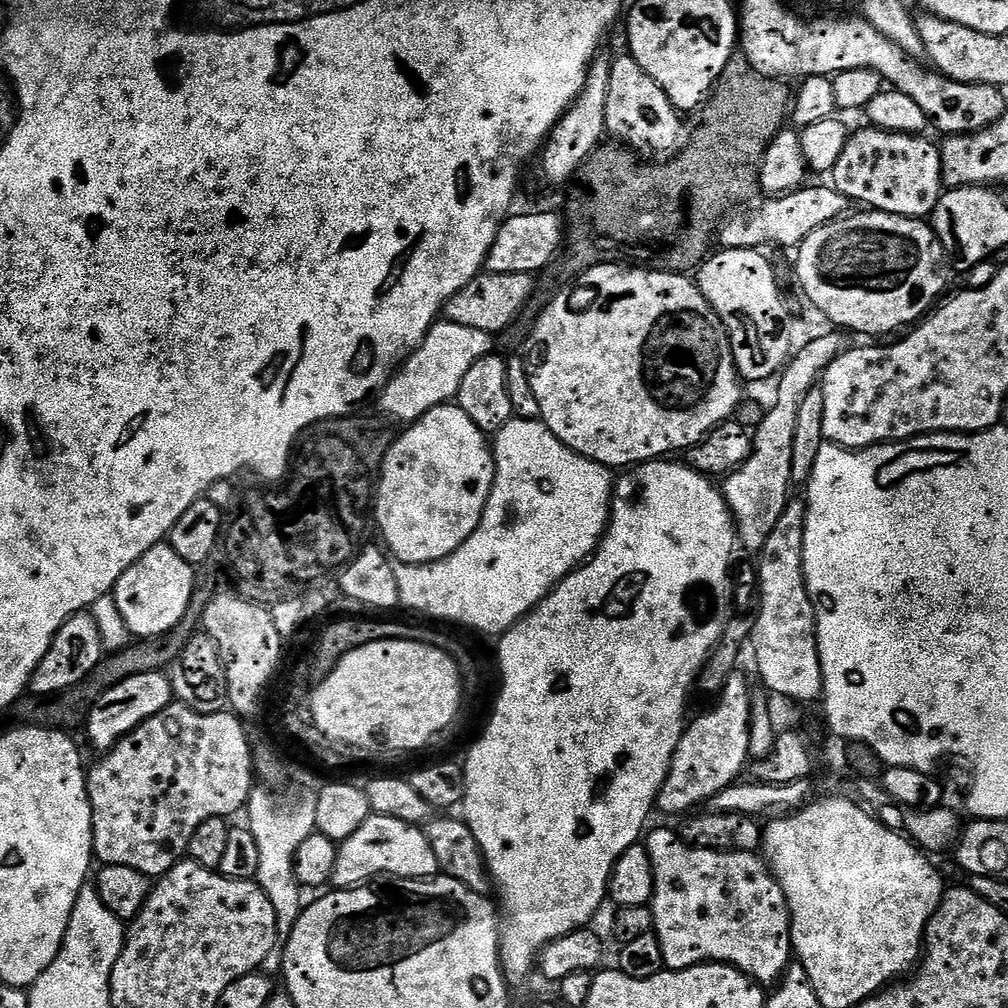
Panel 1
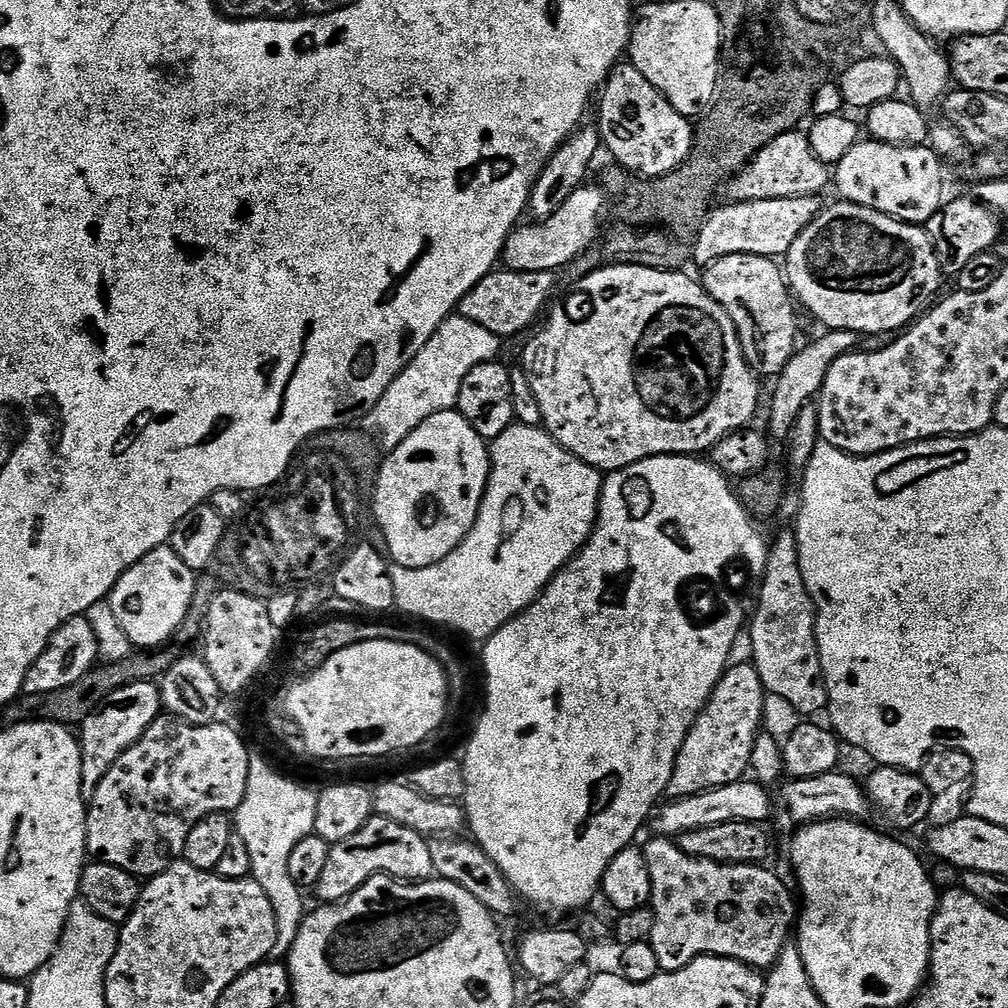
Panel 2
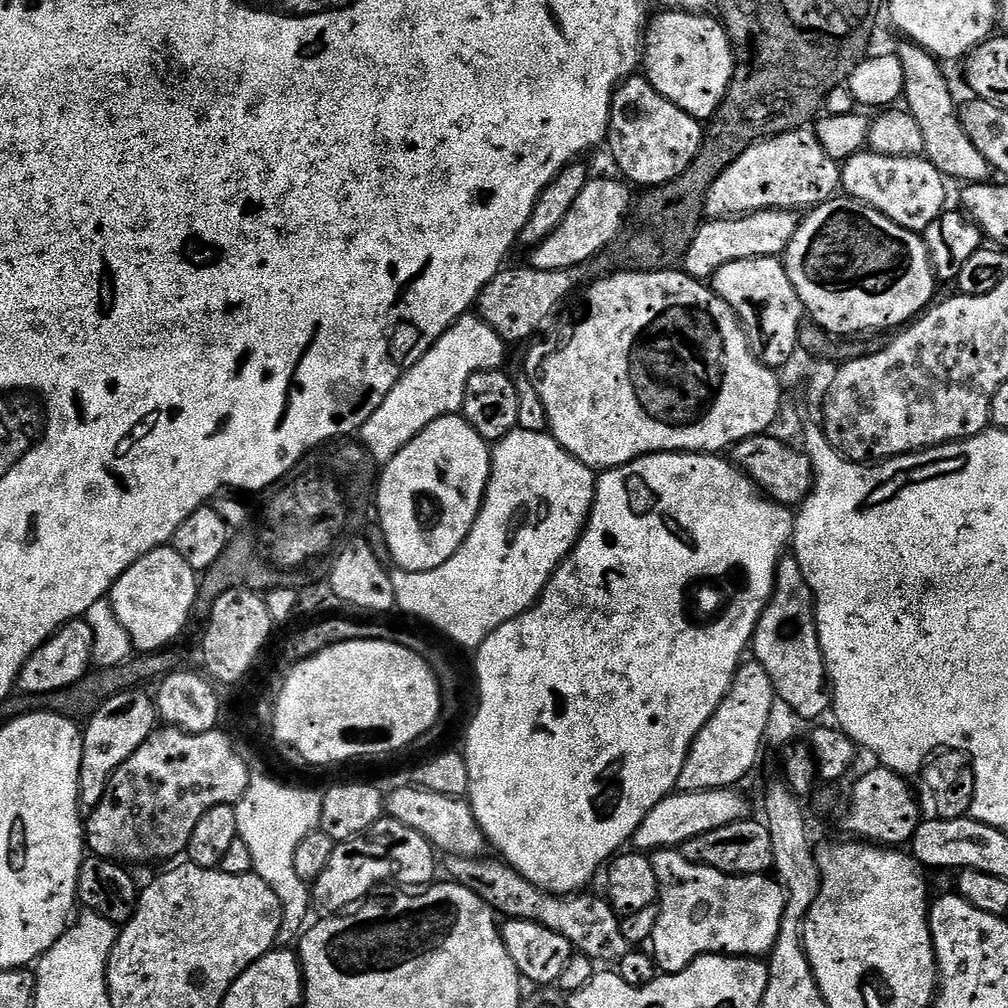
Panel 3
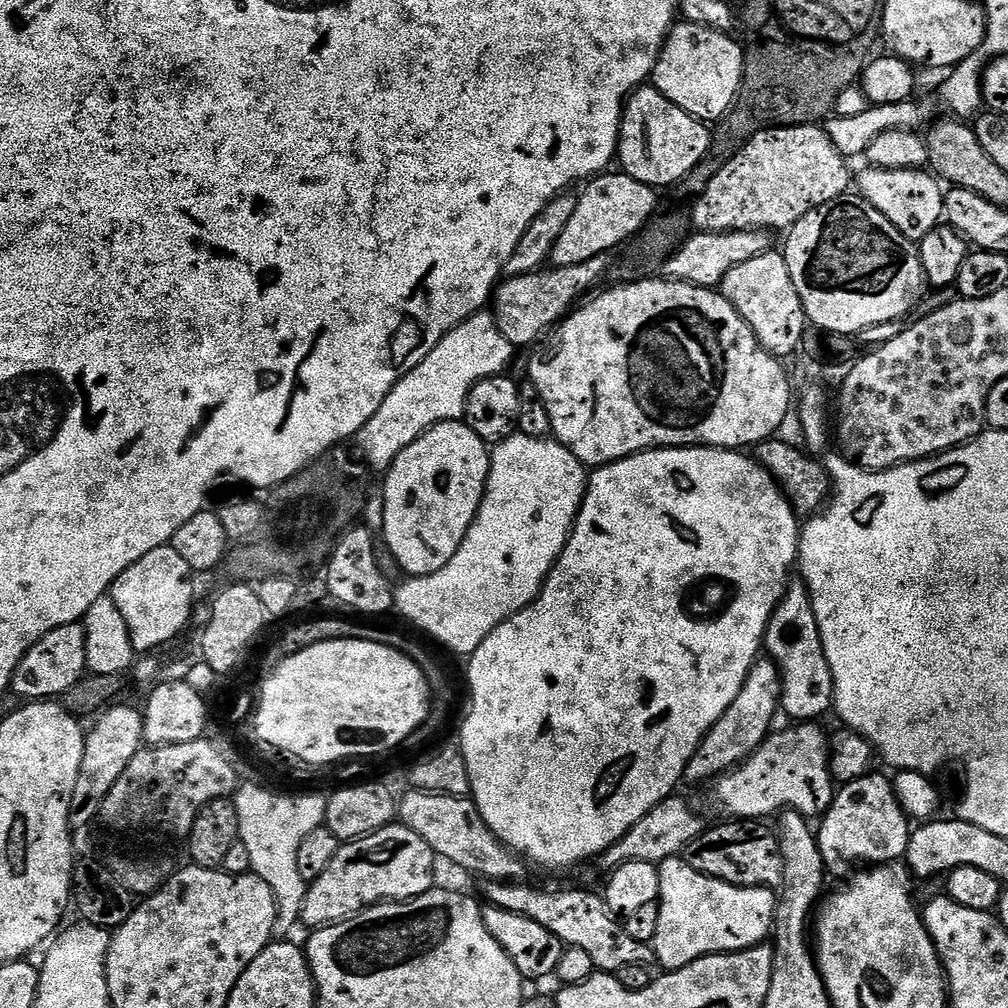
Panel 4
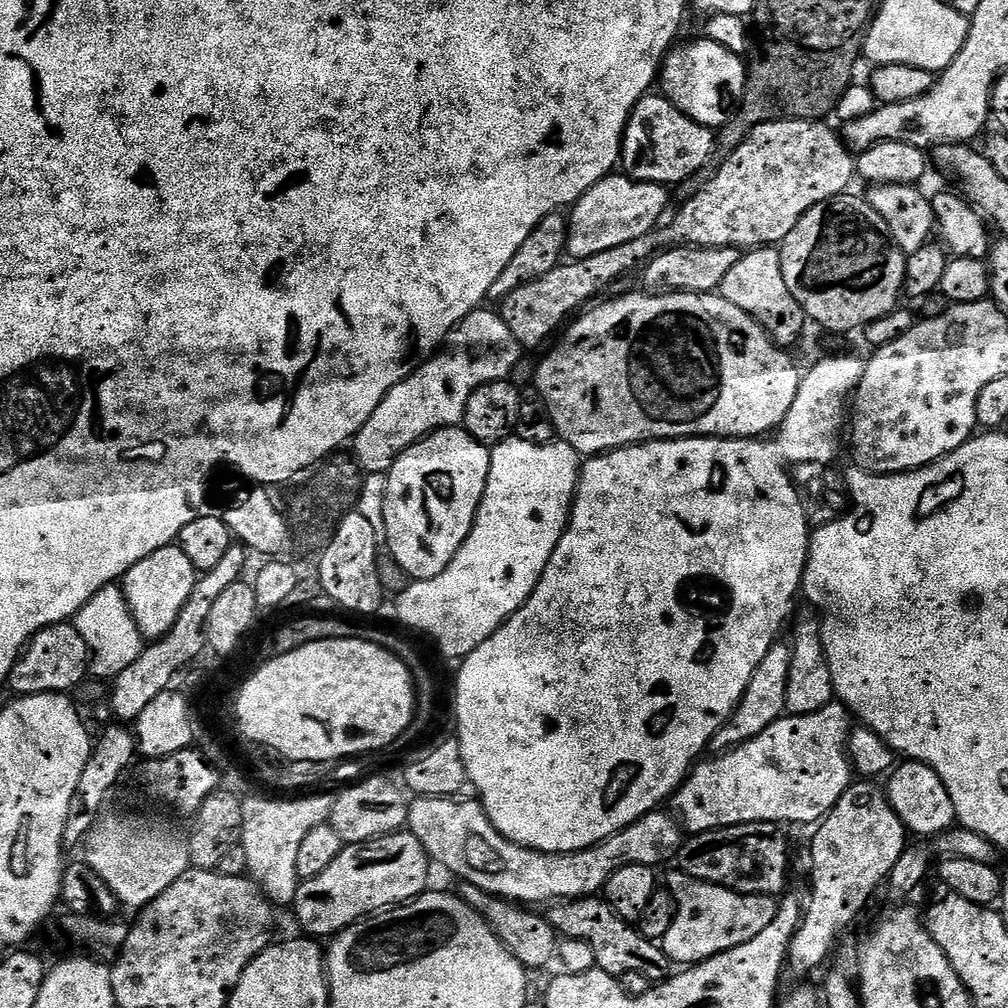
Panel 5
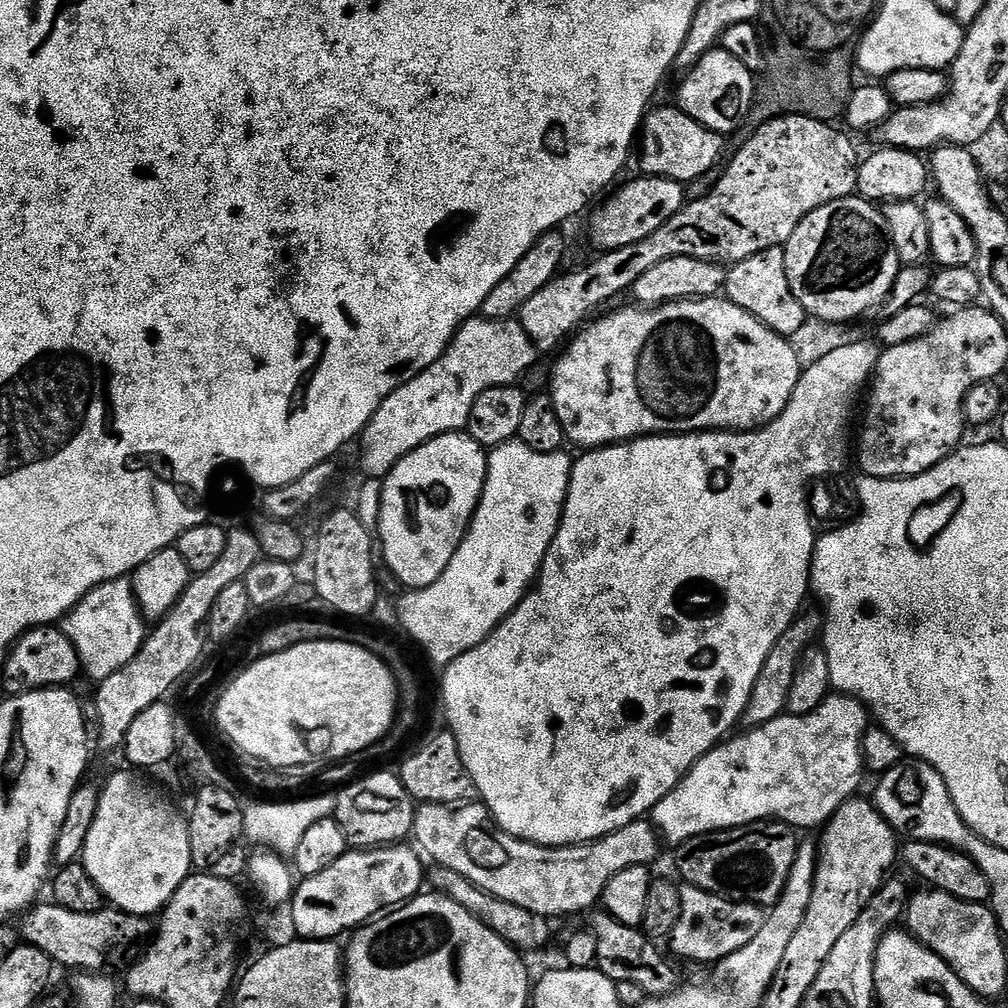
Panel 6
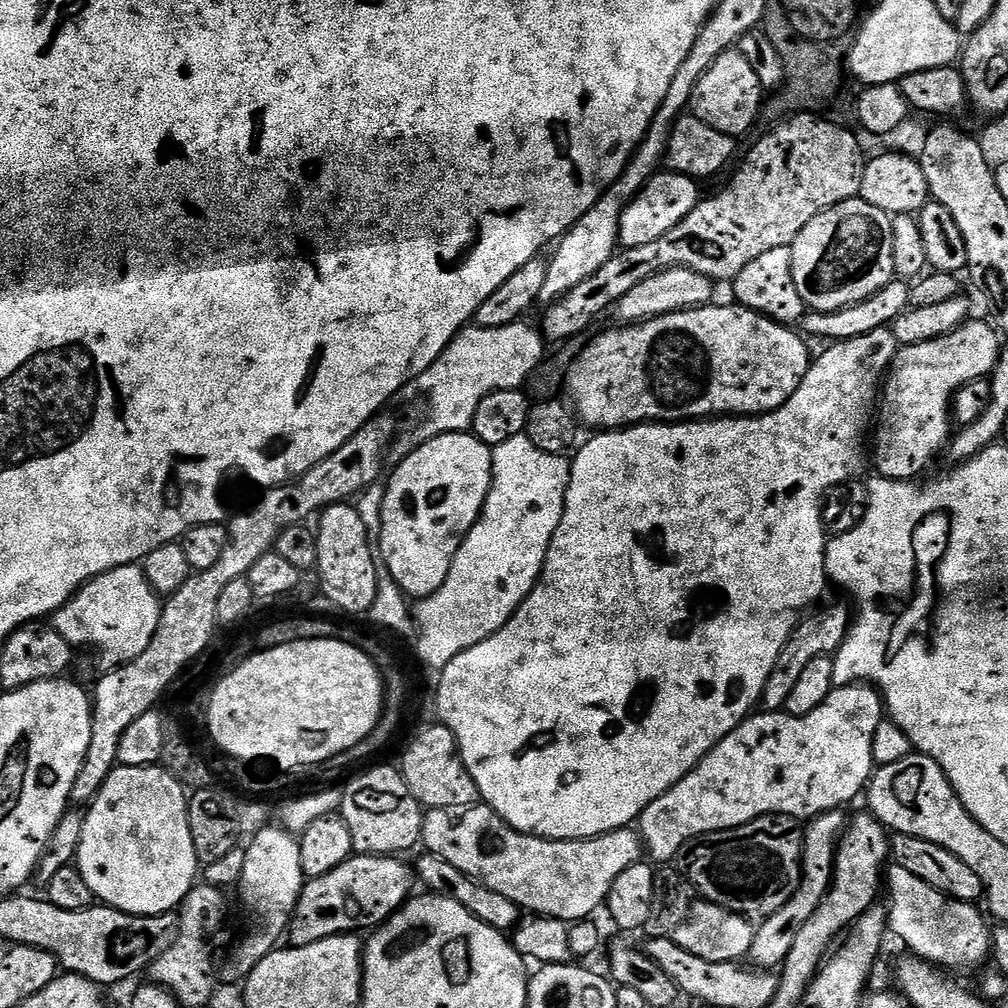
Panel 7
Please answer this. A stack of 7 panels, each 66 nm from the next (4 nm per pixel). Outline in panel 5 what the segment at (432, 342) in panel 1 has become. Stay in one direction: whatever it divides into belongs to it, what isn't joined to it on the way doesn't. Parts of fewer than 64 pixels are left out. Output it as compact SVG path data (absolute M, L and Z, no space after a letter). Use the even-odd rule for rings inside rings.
M481 306L456 325L442 350L424 361L398 386L378 402L378 410L361 426L350 441L354 461L364 474L388 473L396 459L411 444L418 443L440 428L455 428L464 419L470 394L486 382L509 379L520 360L520 343L510 334L499 311L487 312Z

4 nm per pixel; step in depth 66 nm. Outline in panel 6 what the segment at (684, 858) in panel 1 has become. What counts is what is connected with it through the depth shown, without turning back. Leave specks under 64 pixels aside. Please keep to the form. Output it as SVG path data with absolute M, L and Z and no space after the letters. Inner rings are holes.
M689 884L681 887L680 897L682 914L668 937L668 943L682 958L710 964L722 961L735 950L746 946L764 925L766 912L761 905L734 903Z

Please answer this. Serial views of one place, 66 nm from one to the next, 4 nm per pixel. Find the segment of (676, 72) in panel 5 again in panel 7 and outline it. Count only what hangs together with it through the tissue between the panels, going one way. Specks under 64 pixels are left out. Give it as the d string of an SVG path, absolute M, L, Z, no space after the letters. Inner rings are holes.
M739 50L724 52L718 58L718 62L714 62L714 66L710 66L710 70L706 70L702 78L698 78L698 86L694 86L690 112L702 122L714 126L714 130L733 138L740 138L743 132L751 130L756 115L762 112L760 95L760 79L754 66L750 66L748 59Z

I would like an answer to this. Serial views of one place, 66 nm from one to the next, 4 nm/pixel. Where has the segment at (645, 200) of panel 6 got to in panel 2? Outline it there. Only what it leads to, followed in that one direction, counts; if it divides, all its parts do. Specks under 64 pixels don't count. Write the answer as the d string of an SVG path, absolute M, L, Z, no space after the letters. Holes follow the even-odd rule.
M581 186L578 190L574 190L574 194L570 194L570 198L566 198L566 202L562 202L562 206L550 218L539 222L528 222L528 225L525 223L523 226L513 228L504 243L503 267L509 272L556 272L567 269L573 260L577 260L579 256L584 255L589 248L593 247L602 232L600 219L603 218L604 212L606 216L606 204L604 208L606 193L603 187L588 187Z

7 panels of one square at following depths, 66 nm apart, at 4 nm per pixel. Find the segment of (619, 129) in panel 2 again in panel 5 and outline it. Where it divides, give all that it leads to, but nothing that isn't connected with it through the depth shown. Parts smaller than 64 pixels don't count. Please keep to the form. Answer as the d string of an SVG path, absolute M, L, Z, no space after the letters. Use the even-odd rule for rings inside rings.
M649 94L640 99L628 119L628 128L624 131L622 168L633 180L673 186L702 171L717 144L713 129L682 114L682 110L675 108L667 96Z

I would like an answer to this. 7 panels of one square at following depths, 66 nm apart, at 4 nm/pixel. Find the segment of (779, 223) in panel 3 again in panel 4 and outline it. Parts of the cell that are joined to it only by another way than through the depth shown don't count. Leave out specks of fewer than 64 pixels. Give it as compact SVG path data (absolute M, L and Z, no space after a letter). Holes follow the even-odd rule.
M767 231L750 232L701 232L689 235L676 253L664 263L663 275L670 280L684 280L699 288L715 289L726 278L734 266L750 262L750 258L761 256L773 247Z

